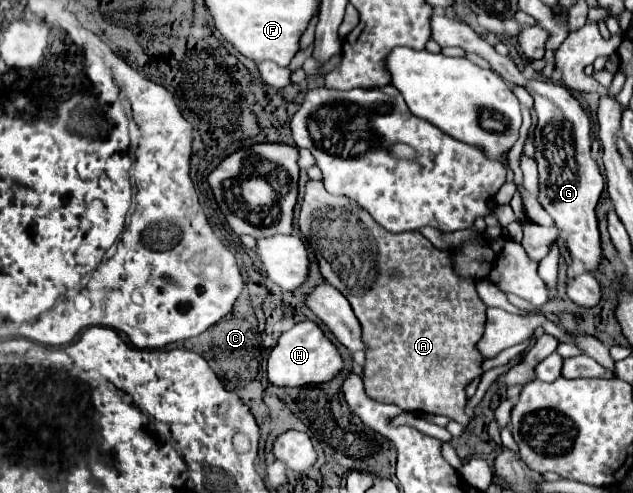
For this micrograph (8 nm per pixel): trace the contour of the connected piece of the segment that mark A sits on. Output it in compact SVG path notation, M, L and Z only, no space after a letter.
M309 179L305 183L305 197L303 197L303 205L301 205L301 213L299 213L299 231L305 237L305 241L311 245L321 275L325 277L327 283L331 283L335 289L339 289L347 301L351 303L355 317L361 323L361 331L363 331L363 343L365 343L365 365L363 365L363 385L365 385L365 393L369 393L369 397L373 397L375 401L381 403L393 403L403 411L413 411L413 413L433 413L433 415L445 415L453 421L457 421L464 428L467 428L471 422L471 417L465 415L465 403L467 403L467 395L465 395L465 385L473 379L479 377L481 371L481 363L483 357L481 353L475 349L475 343L481 339L483 329L485 329L485 303L479 299L475 285L469 277L463 277L455 271L455 253L453 251L439 251L435 249L419 231L411 231L411 233L389 233L385 231L381 225L377 225L377 221L373 221L373 217L361 209L361 205L357 205L355 201L351 201L349 197L337 197L331 195L323 181L313 181Z

